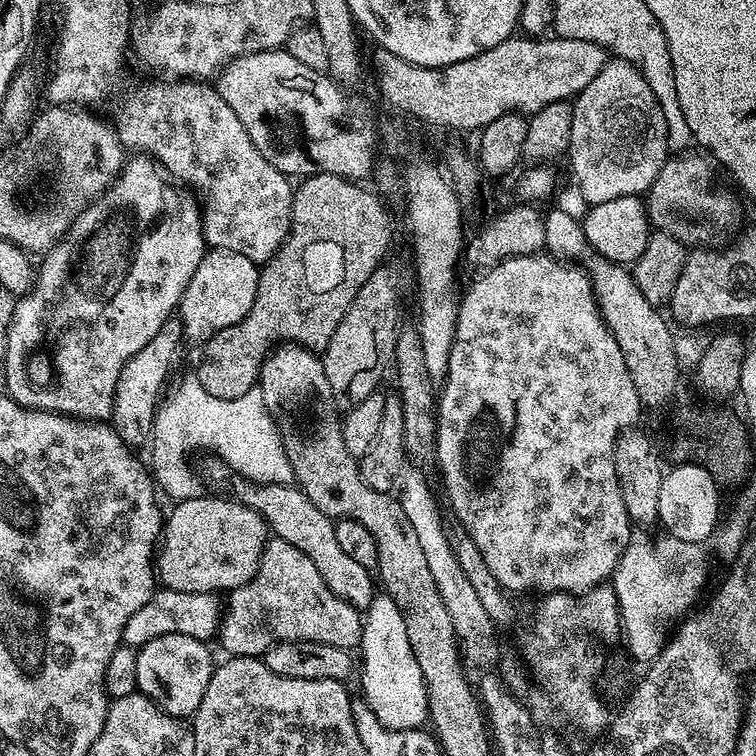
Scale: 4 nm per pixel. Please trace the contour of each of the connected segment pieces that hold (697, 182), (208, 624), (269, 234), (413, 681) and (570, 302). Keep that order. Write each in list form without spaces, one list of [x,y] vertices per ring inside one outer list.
[[[692,154],[673,155],[662,166],[658,178],[649,186],[646,193],[648,223],[657,232],[665,232],[678,238],[686,246],[704,246],[708,241],[708,228],[712,232],[728,232],[740,220],[740,204],[736,201],[735,191],[727,192],[724,188],[712,185],[712,168],[714,164],[707,155],[688,156]]]
[[[164,588],[152,593],[150,602],[142,606],[126,622],[124,627],[125,645],[137,650],[144,647],[146,642],[150,642],[159,636],[166,634],[186,634],[190,638],[208,642],[217,635],[218,625],[222,619],[222,600],[219,595],[211,592],[183,592],[173,588]]]
[[[187,78],[168,83],[172,84],[148,84],[130,93],[128,101],[116,112],[116,131],[136,150],[151,156],[177,185],[189,184],[193,188],[191,191],[202,205],[204,243],[209,249],[246,254],[258,266],[267,264],[284,245],[292,225],[294,184],[250,142],[246,126],[238,122],[238,114],[226,106],[215,87]]]
[[[385,592],[377,593],[365,609],[361,636],[362,690],[364,702],[390,729],[423,727],[428,720],[428,688],[410,644],[409,628],[397,603]]]
[[[537,254],[532,256],[512,256],[483,273],[481,280],[476,281],[468,288],[468,293],[463,293],[456,309],[456,337],[452,343],[450,354],[450,366],[448,367],[448,377],[442,381],[442,387],[438,392],[438,407],[436,409],[436,454],[435,463],[440,463],[440,472],[444,475],[444,488],[448,491],[448,500],[452,503],[452,508],[456,511],[455,519],[474,538],[474,546],[482,550],[482,558],[486,558],[486,566],[490,566],[490,574],[498,578],[500,585],[509,593],[516,592],[540,592],[547,594],[550,592],[571,592],[579,594],[588,592],[592,588],[597,588],[599,584],[605,583],[616,571],[618,562],[626,550],[626,546],[634,535],[634,522],[628,517],[626,502],[622,502],[622,490],[618,482],[618,470],[616,469],[616,439],[621,434],[637,427],[636,419],[642,413],[642,405],[638,398],[638,390],[634,390],[634,378],[630,378],[630,370],[626,366],[626,358],[622,354],[622,346],[614,338],[614,334],[608,328],[603,316],[601,315],[600,305],[597,294],[593,291],[593,278],[583,267],[579,268],[579,263],[569,262],[564,258],[557,258],[551,254]]]

